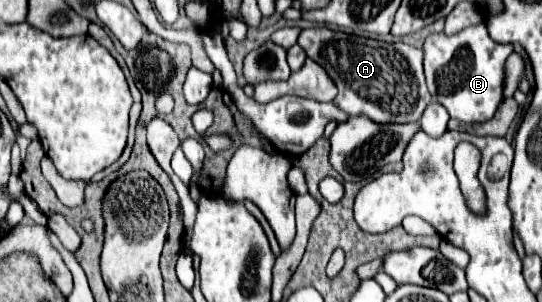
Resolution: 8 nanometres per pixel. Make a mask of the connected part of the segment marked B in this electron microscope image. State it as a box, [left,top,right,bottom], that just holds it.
[424,25,512,123]

